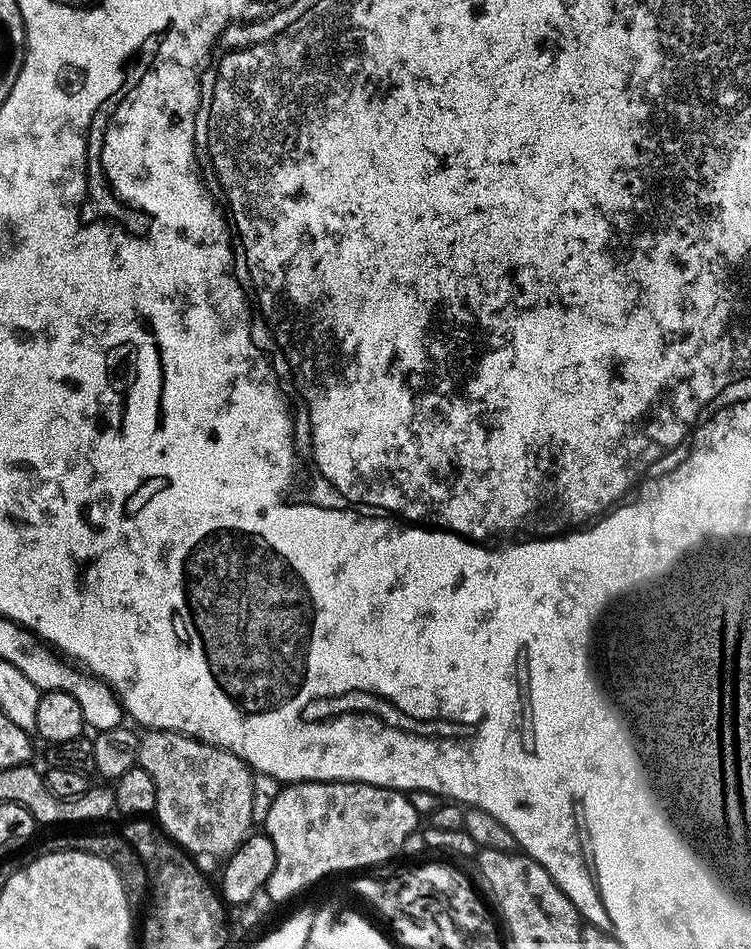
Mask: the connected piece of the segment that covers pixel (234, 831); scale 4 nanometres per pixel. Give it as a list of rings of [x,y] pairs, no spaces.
[[[149,731],[139,737],[136,764],[154,778],[156,791],[155,823],[163,828],[174,843],[180,845],[193,857],[231,856],[234,849],[253,831],[252,807],[254,806],[254,790],[252,789],[253,771],[238,759],[233,752],[225,748],[215,748],[212,744],[204,744],[192,736],[183,736],[181,732]]]

